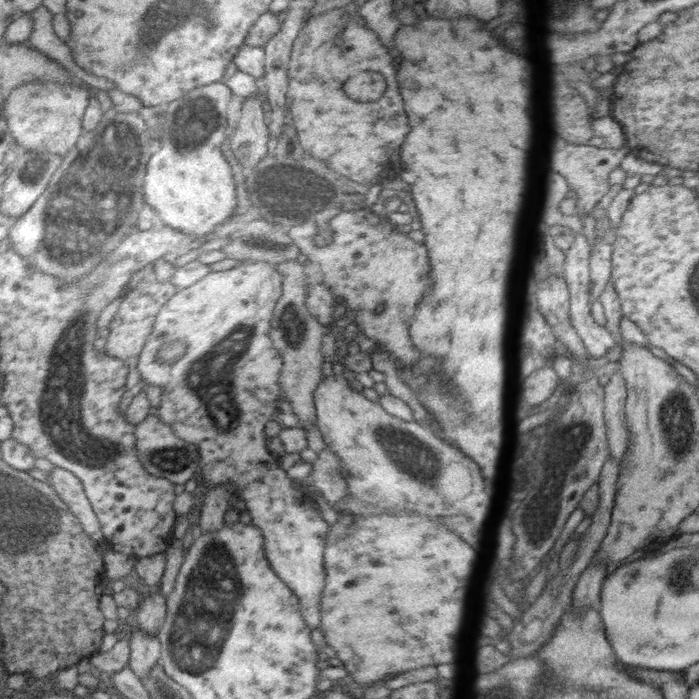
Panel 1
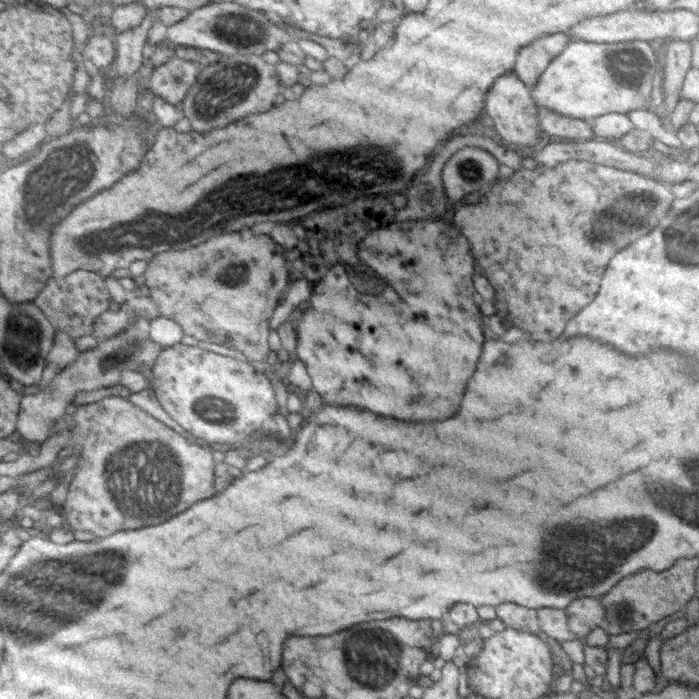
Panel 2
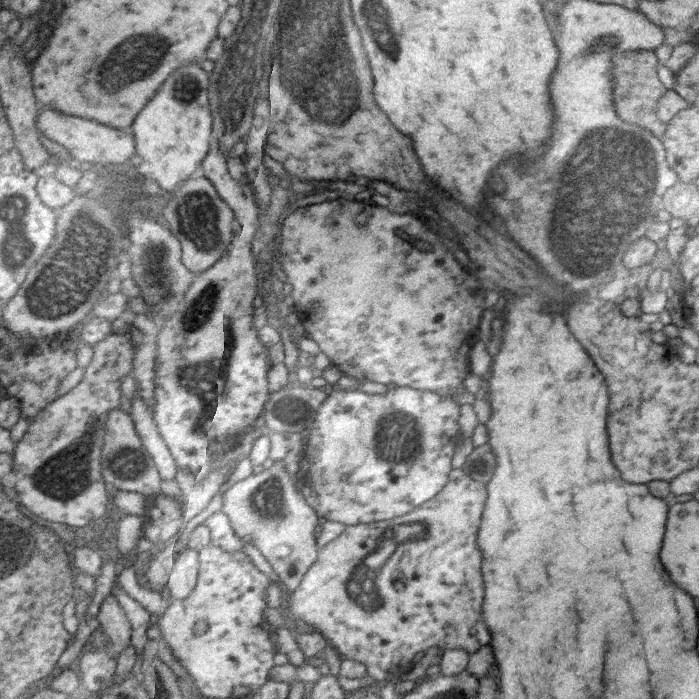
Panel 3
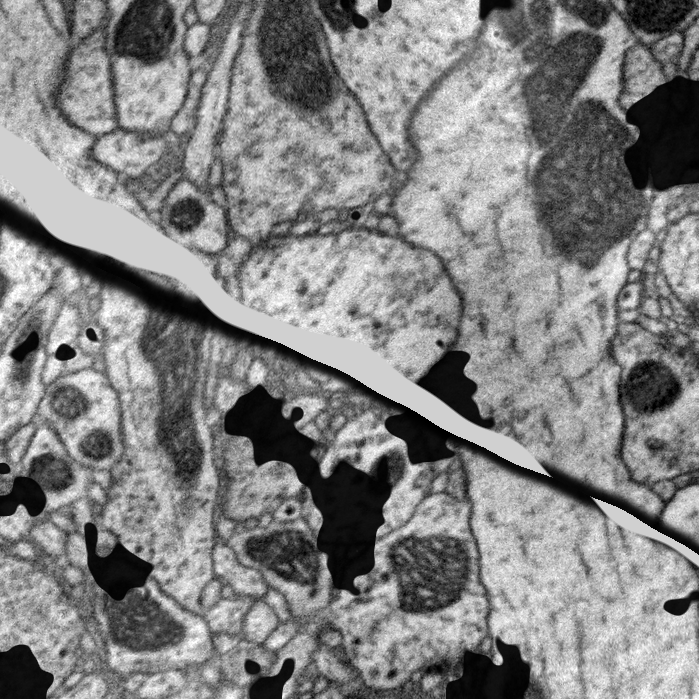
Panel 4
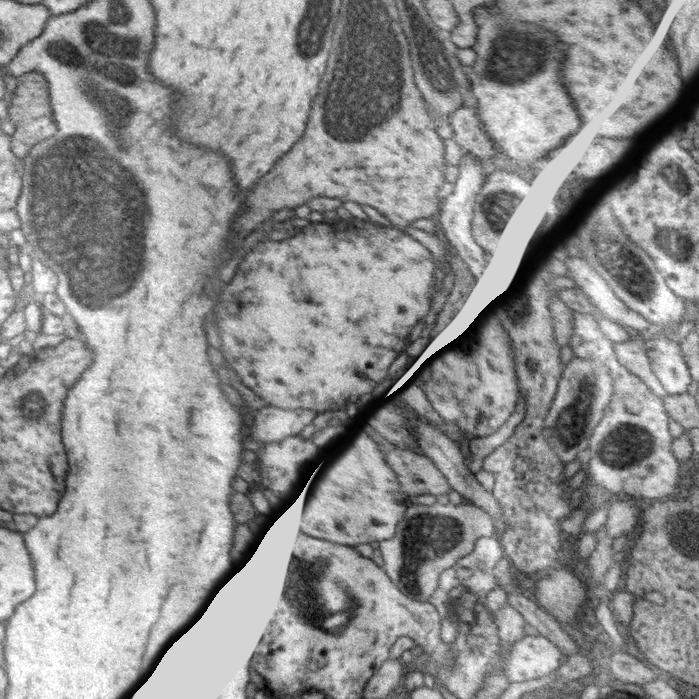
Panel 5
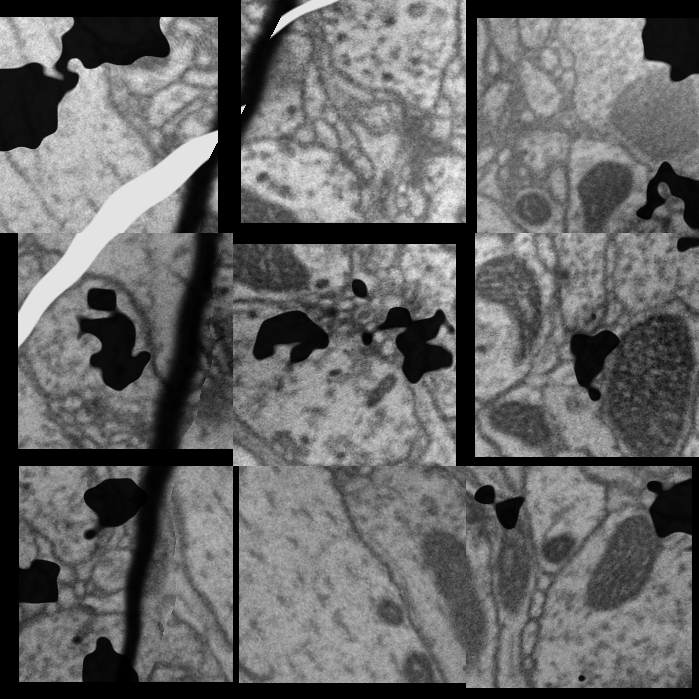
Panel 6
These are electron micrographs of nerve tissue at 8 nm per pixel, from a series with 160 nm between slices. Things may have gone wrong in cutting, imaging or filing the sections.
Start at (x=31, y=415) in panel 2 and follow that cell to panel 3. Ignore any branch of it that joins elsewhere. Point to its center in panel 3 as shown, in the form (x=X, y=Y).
(x=268, y=510)

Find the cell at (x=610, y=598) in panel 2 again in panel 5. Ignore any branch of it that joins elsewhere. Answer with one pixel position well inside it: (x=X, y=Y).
(x=30, y=111)

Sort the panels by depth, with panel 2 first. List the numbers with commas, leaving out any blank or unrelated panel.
2, 4, 5, 3, 6, 1

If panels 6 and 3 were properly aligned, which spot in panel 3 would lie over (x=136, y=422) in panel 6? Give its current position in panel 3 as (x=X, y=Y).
(x=630, y=337)

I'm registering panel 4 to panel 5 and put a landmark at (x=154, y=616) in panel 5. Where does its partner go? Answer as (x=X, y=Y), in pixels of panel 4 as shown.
(x=559, y=582)

